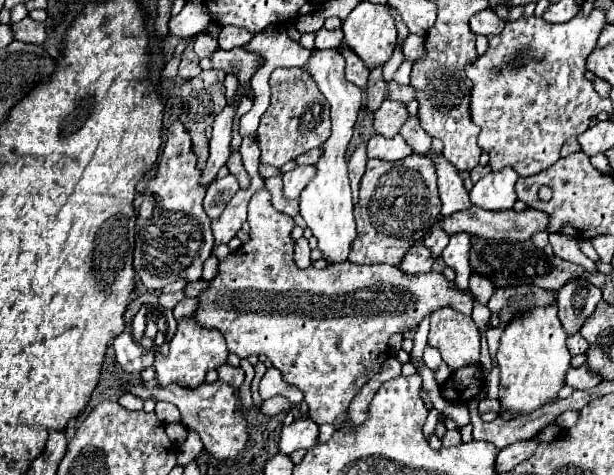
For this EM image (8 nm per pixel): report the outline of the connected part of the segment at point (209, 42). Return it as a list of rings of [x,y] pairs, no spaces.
[[[200,32],[200,34],[194,36],[192,46],[194,46],[194,52],[196,52],[200,58],[208,58],[208,56],[216,50],[218,42],[212,40],[212,36],[210,36],[208,32]]]

